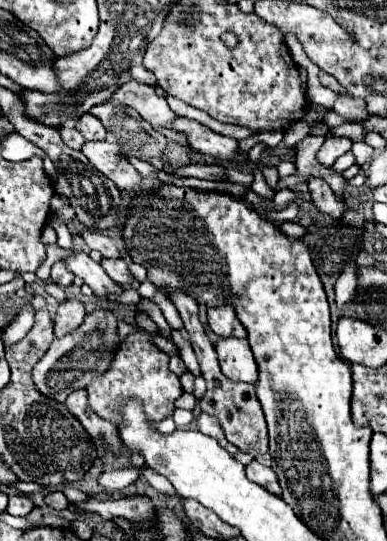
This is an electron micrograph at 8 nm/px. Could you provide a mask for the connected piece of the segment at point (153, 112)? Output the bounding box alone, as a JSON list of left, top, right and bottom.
[110,80,190,146]

